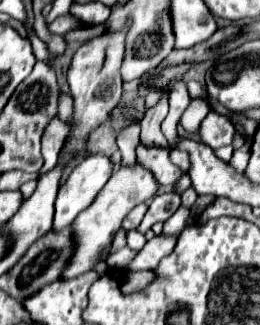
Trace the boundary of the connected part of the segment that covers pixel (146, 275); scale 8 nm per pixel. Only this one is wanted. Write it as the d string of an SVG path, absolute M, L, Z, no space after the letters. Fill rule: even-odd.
M152 270L130 272L130 274L122 276L120 292L122 292L122 294L136 294L136 292L140 292L140 290L146 290L154 280L156 280L156 274L154 274Z

